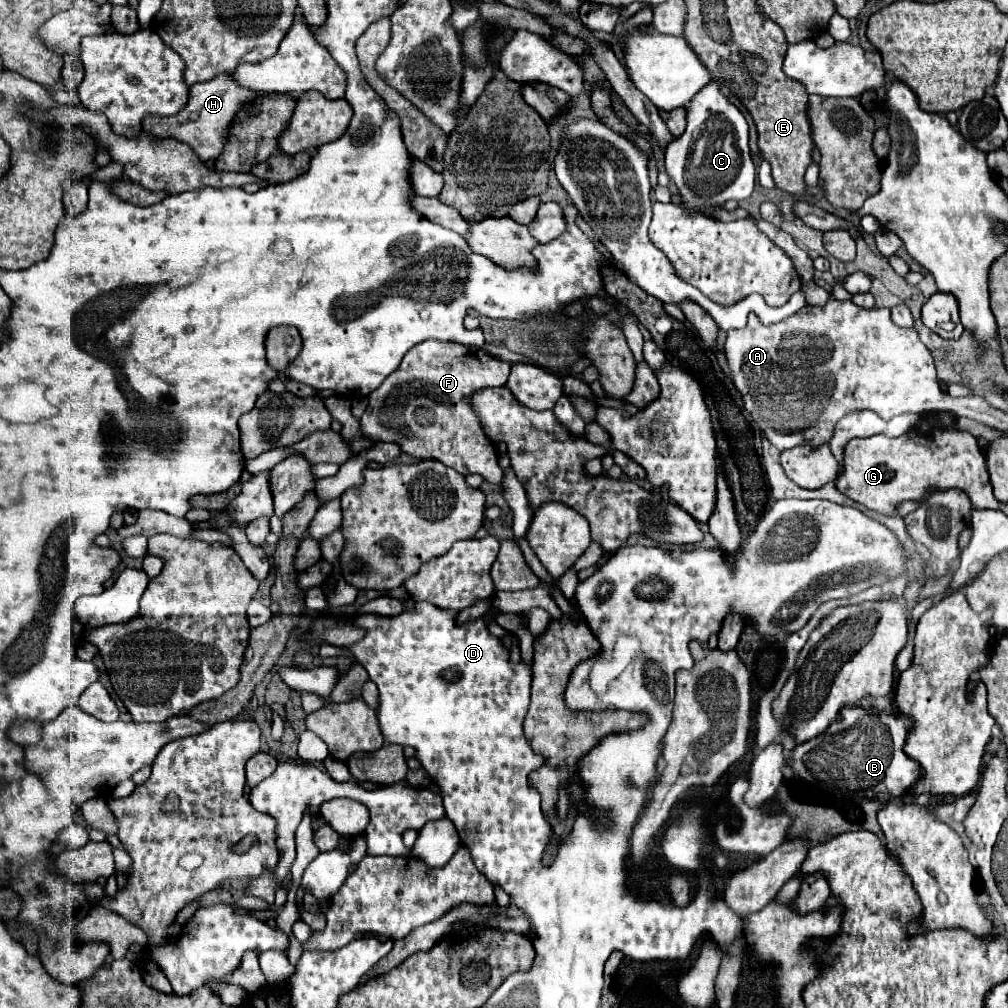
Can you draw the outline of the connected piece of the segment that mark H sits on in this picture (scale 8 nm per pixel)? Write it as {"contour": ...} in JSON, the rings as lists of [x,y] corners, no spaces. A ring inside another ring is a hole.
{"contour":[[[223,73],[211,81],[193,85],[189,89],[189,101],[187,105],[175,115],[175,117],[147,117],[147,121],[143,121],[143,131],[149,133],[151,139],[177,139],[185,145],[189,145],[193,149],[193,153],[203,161],[215,161],[215,157],[219,157],[219,153],[223,151],[225,145],[225,137],[227,137],[227,127],[233,121],[235,109],[239,109],[239,105],[251,101],[255,97],[253,91],[247,89],[239,89],[239,85],[233,83],[231,73]]]}

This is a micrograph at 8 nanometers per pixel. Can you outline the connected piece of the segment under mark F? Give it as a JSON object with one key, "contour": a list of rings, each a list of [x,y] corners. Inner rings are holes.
{"contour":[[[423,341],[409,349],[399,369],[369,395],[369,405],[359,421],[359,435],[371,441],[399,443],[403,453],[415,459],[435,459],[459,473],[479,473],[485,481],[499,485],[503,471],[495,445],[485,437],[479,419],[471,413],[469,397],[483,387],[503,387],[509,369],[511,363],[499,361],[477,347]]]}

